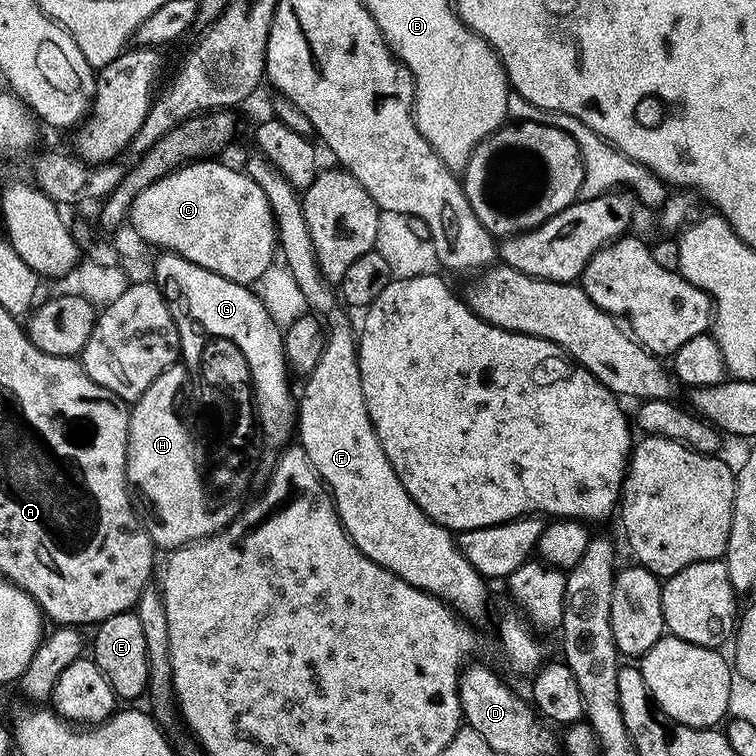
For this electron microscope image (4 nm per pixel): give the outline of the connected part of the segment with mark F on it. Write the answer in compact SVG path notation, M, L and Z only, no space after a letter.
M342 313L329 314L328 324L326 320L326 343L307 380L304 397L301 395L298 400L298 432L300 428L298 444L306 450L308 461L312 463L316 475L330 493L336 517L344 527L346 535L352 540L352 545L378 566L410 582L410 586L439 598L457 616L473 618L472 616L482 615L488 608L489 581L466 562L460 547L456 545L456 536L441 524L435 524L413 502L406 488L402 486L394 466L390 466L386 450L382 450L382 442L368 416L368 401L362 394L358 336L354 328L352 332L351 322Z

